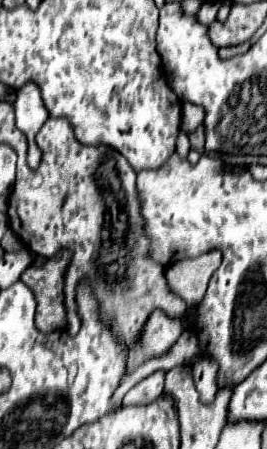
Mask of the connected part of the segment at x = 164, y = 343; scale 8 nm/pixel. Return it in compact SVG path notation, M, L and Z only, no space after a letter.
M154 311L144 325L138 347L132 349L130 353L128 365L136 369L144 359L162 355L164 351L168 351L168 347L172 347L172 343L176 343L182 331L184 329L182 329L180 319L168 319L162 311Z

